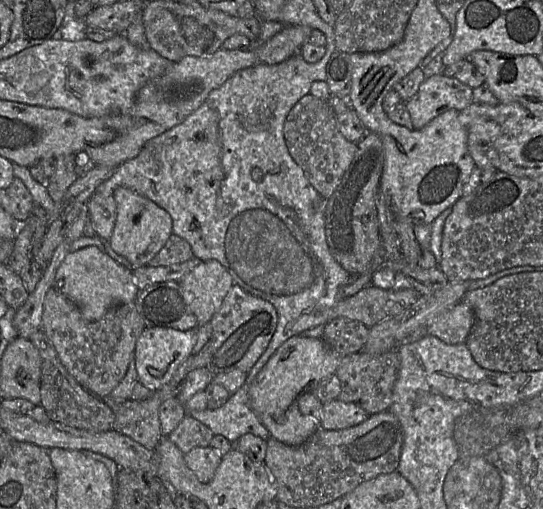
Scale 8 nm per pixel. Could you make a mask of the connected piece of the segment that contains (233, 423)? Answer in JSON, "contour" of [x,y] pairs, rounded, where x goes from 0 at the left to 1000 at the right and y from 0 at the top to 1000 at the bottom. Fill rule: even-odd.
{"contour":[[[552,102],[540,106],[527,118],[508,126],[475,126],[459,134],[451,134],[433,141],[405,171],[387,181],[381,198],[363,216],[352,222],[335,242],[304,257],[297,265],[274,275],[258,301],[245,312],[234,314],[219,324],[208,342],[186,360],[177,379],[193,385],[208,383],[217,367],[238,369],[250,379],[276,391],[293,407],[302,411],[317,428],[319,460],[343,472],[355,493],[359,507],[370,513],[400,511],[424,536],[435,560],[440,560],[453,574],[471,583],[483,585],[497,593],[508,607],[512,617],[512,637],[506,654],[481,701],[473,707],[466,723],[457,731],[455,747],[431,774],[424,776],[418,790],[400,804],[383,804],[372,807],[350,807],[346,815],[381,837],[394,855],[409,855],[425,870],[451,853],[466,853],[486,864],[497,861],[495,847],[484,835],[477,819],[459,796],[459,762],[481,725],[494,713],[495,705],[506,695],[512,684],[530,666],[554,658],[569,664],[593,664],[599,639],[617,627],[615,603],[637,585],[626,580],[626,566],[635,560],[646,540],[617,511],[606,491],[600,470],[599,432],[600,432],[600,395],[589,379],[578,369],[558,332],[536,308],[530,295],[521,251],[527,230],[541,206],[562,187],[571,185],[573,171],[578,161],[600,161],[600,130],[608,112],[593,112],[586,122],[564,122]]]}

